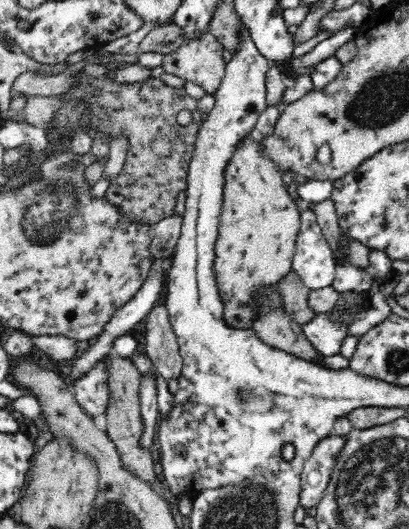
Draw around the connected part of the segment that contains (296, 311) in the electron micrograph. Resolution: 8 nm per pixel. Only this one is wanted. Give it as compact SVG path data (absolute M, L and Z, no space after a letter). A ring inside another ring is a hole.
M291 270L280 282L276 283L279 295L282 298L283 310L301 326L312 321L316 312L309 306L310 290Z

